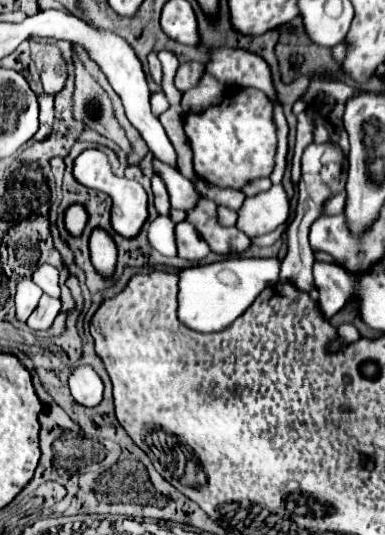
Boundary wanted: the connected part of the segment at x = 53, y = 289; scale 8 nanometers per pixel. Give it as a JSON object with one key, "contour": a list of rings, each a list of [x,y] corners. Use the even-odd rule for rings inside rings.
{"contour":[[[41,265],[33,271],[31,279],[43,289],[43,293],[59,299],[59,271],[53,265]]]}

